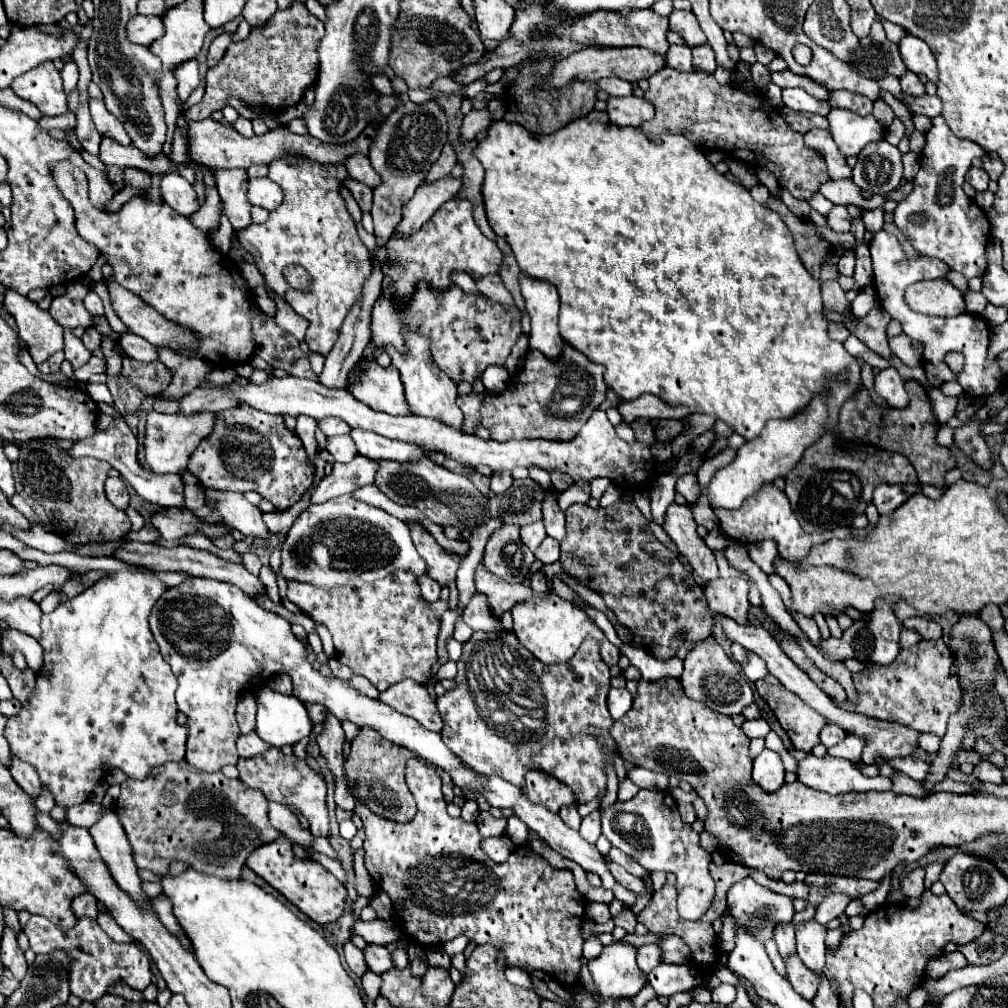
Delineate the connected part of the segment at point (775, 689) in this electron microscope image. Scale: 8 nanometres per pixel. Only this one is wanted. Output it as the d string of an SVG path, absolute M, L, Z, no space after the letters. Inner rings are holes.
M766 675L764 679L756 681L756 689L772 709L782 729L788 733L794 749L810 753L812 747L820 743L818 733L826 725L824 717L812 707L808 707L798 695L790 693L772 675Z

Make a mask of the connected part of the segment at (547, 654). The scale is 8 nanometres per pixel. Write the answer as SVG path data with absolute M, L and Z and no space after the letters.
M548 595L548 597L534 597L522 603L516 603L512 607L512 619L514 619L514 635L518 641L542 663L552 665L552 663L562 663L574 657L578 651L580 643L586 637L594 637L602 645L602 659L608 667L616 665L620 659L618 647L614 647L606 635L588 619L584 611L580 611L572 601L566 601L558 595Z

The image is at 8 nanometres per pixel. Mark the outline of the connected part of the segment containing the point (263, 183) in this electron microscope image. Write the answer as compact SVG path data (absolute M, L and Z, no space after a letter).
M258 177L258 179L250 179L248 199L250 199L252 205L264 207L268 211L274 211L284 201L284 193L268 177Z

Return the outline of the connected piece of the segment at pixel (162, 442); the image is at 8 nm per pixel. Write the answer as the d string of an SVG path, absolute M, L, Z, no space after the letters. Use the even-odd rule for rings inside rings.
M158 411L148 413L148 423L146 423L146 441L144 441L144 451L146 451L146 463L154 473L178 473L186 469L188 457L194 453L196 445L206 439L212 429L214 429L214 413L192 413L192 415L164 415Z

